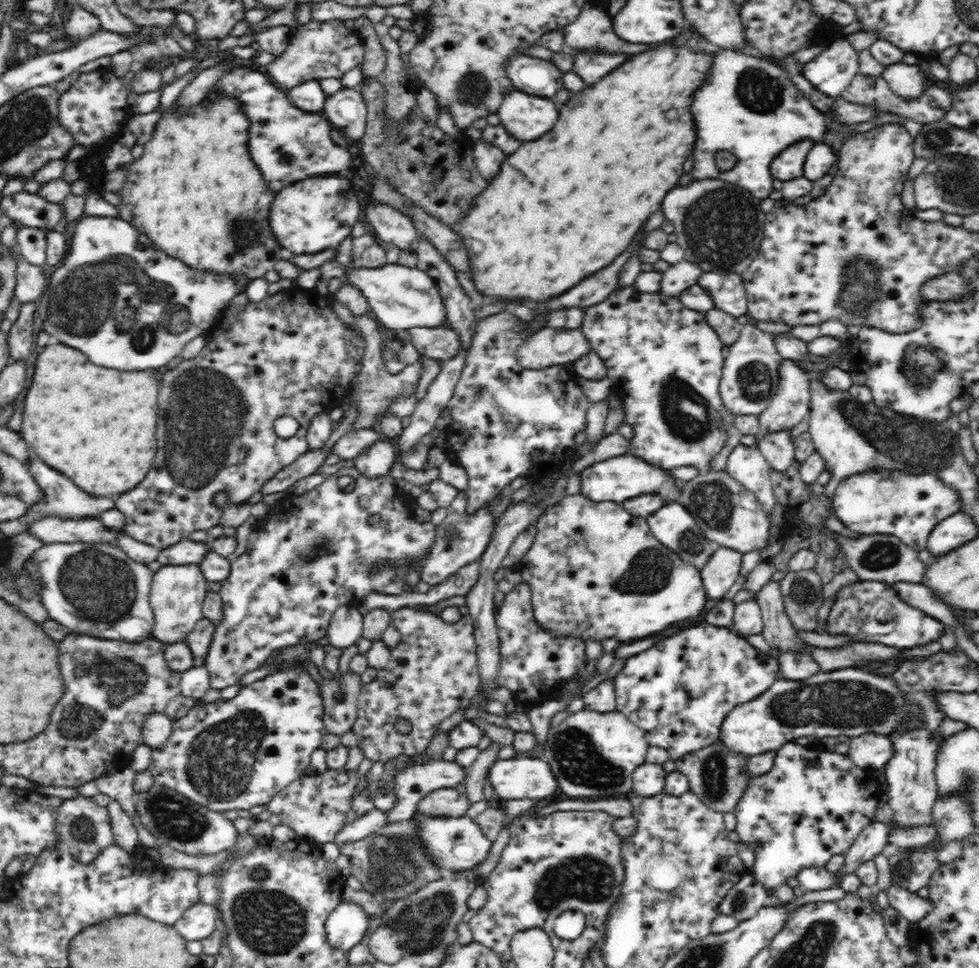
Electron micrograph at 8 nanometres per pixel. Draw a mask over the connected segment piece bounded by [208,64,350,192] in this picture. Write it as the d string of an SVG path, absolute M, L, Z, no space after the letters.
M248 64L226 71L210 89L210 101L217 98L217 93L236 99L242 107L242 113L250 120L248 150L274 192L284 190L284 186L290 186L300 178L312 178L314 174L336 174L350 166L348 148L334 144L330 137L334 129L331 122L322 118L320 112L304 113L295 108L285 90L279 89L264 74L256 74L248 68Z

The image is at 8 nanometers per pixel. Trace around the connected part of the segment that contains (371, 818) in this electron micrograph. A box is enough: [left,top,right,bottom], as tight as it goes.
[333,808,388,849]

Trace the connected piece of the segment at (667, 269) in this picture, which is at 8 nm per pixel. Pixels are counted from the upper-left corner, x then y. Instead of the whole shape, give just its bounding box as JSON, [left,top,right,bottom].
[658,260,703,297]

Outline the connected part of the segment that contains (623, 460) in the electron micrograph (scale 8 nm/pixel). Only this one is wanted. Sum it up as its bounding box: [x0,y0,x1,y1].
[580,455,680,504]

